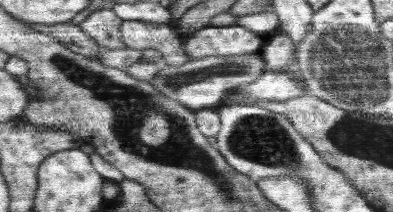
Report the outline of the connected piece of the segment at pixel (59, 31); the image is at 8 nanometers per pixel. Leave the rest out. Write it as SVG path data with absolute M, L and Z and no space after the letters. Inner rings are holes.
M24 21L23 23L28 25L30 29L50 35L65 45L68 43L79 45L86 57L90 57L92 54L98 54L100 48L102 48L102 46L98 45L98 43L88 35L88 33L82 31L79 25L74 25L70 22L52 25L33 24L32 22Z

